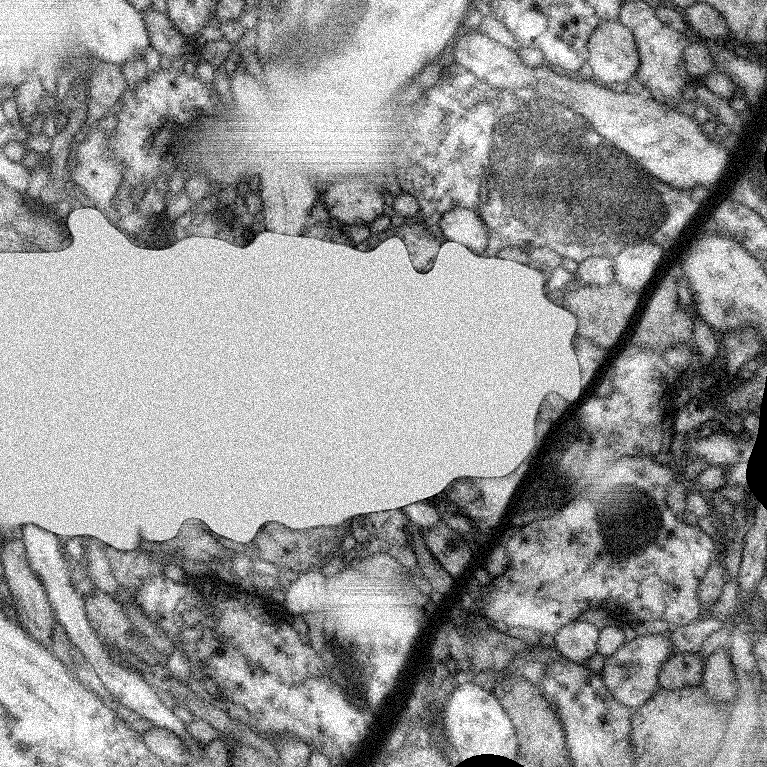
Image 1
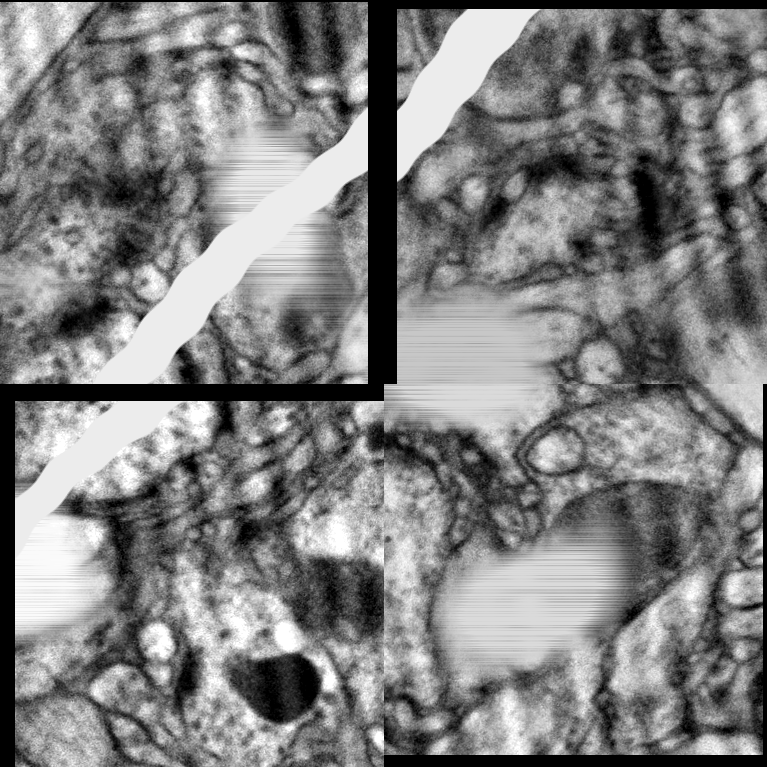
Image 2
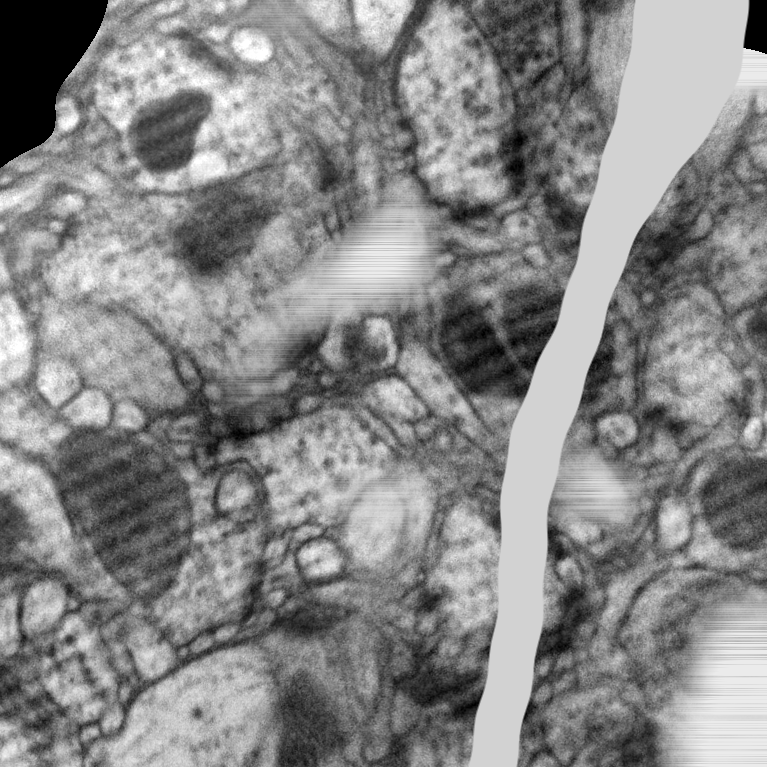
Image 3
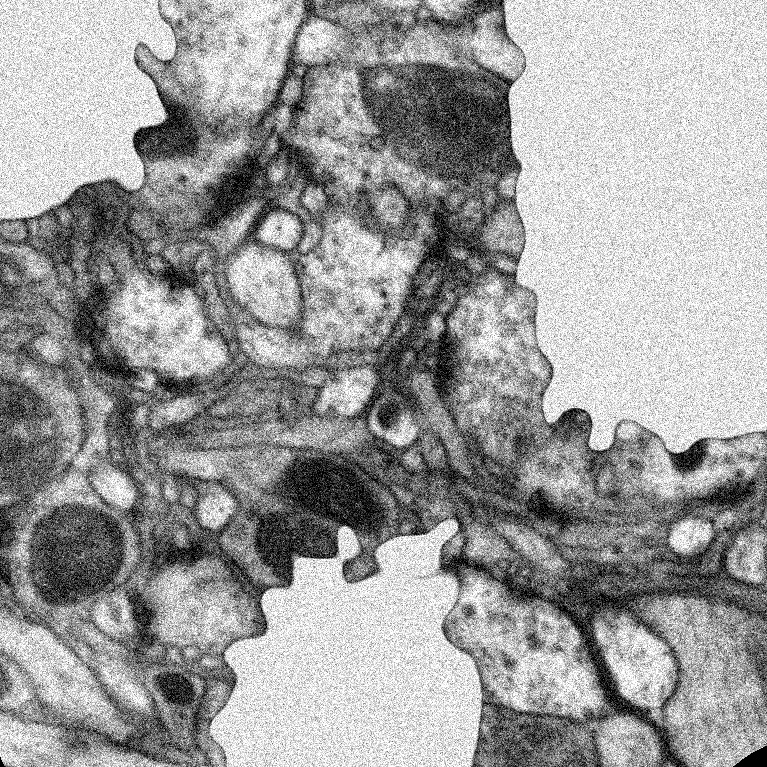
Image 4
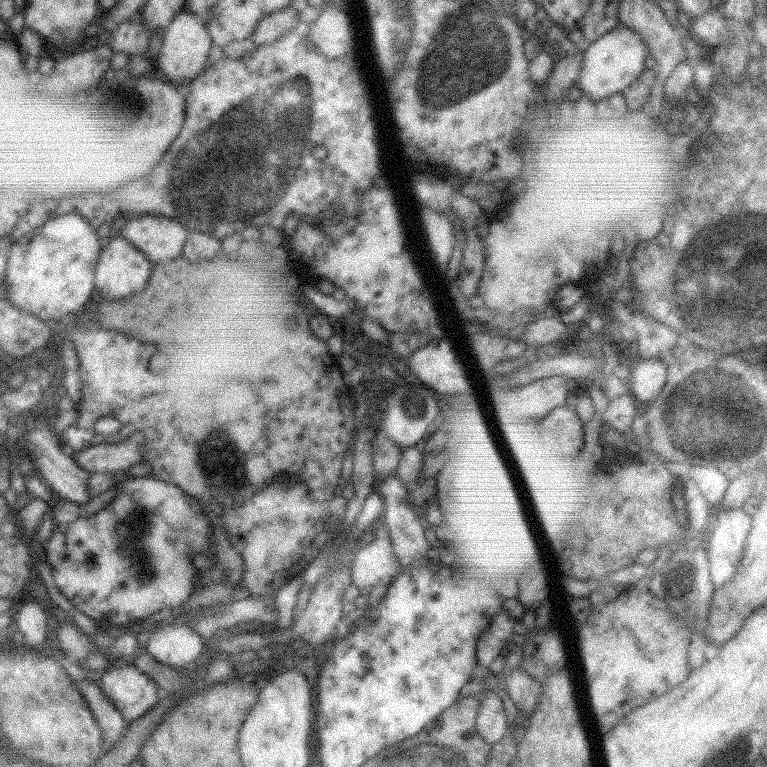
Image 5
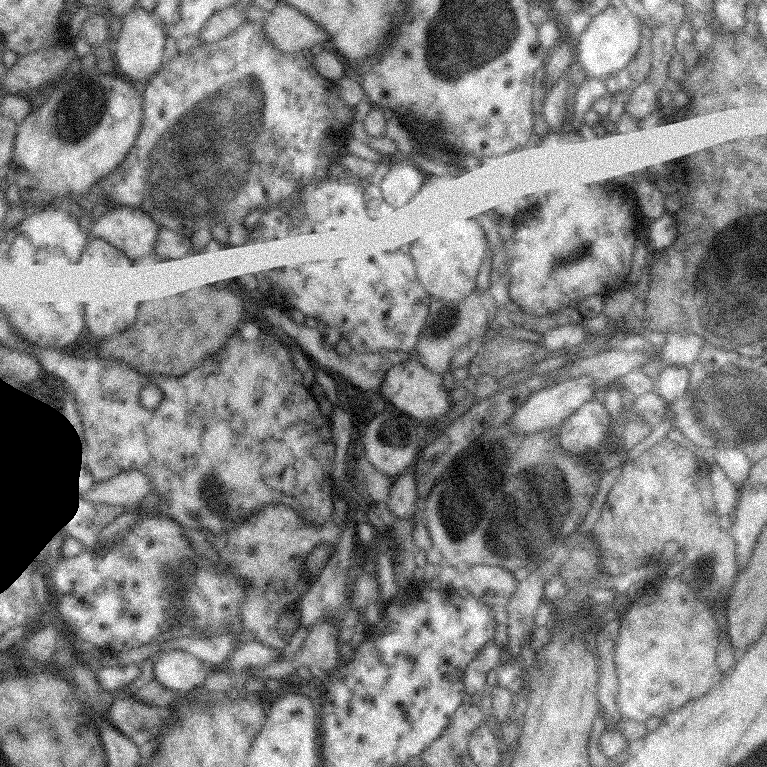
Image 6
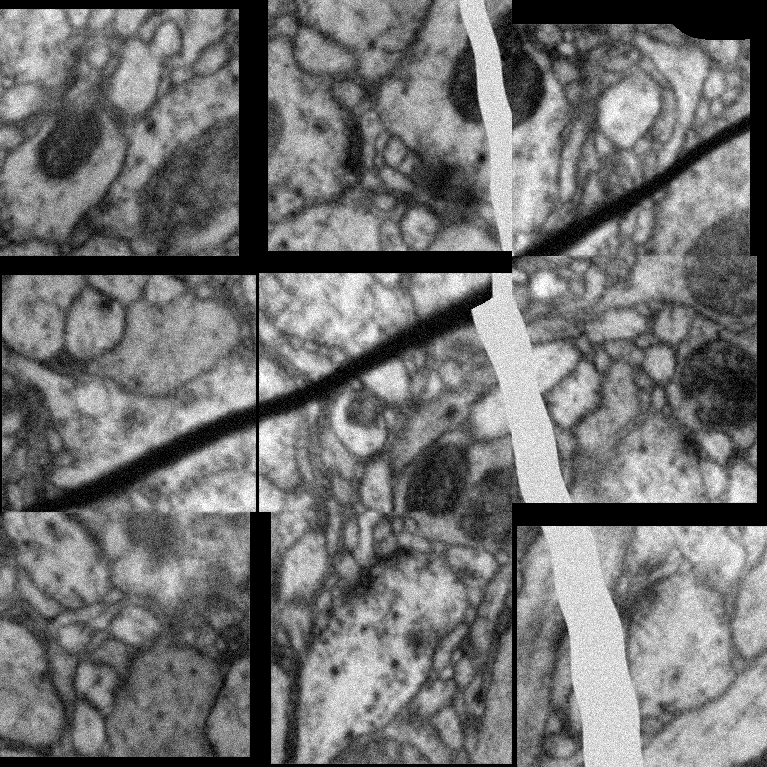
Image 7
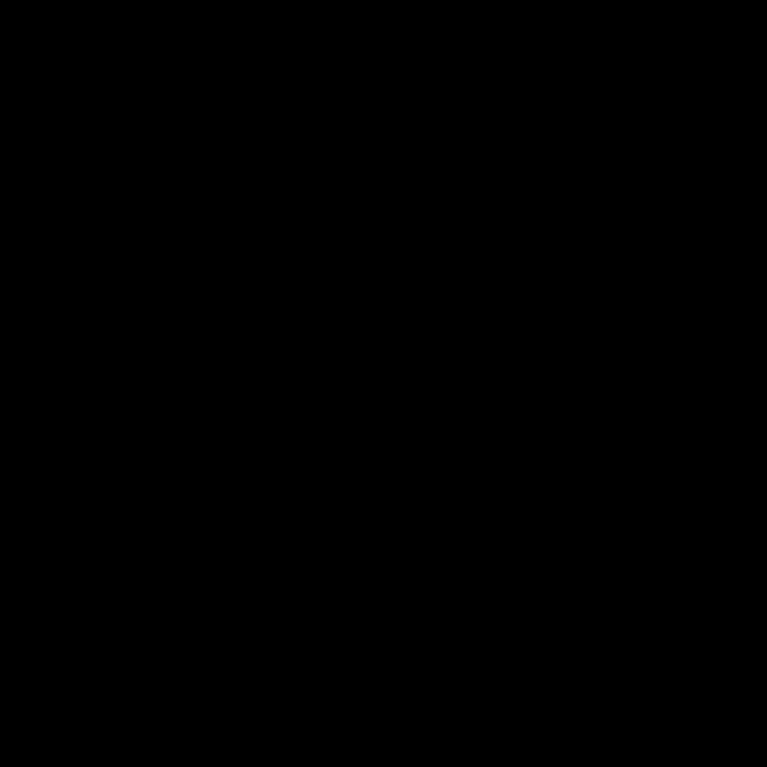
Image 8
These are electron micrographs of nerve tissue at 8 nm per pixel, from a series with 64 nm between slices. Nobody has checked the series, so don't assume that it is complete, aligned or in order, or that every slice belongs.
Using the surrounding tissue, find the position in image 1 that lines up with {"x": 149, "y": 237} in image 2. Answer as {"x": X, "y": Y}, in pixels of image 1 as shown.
{"x": 257, "y": 590}

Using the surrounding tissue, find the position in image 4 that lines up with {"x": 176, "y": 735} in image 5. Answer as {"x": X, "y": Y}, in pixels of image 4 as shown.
{"x": 725, "y": 618}

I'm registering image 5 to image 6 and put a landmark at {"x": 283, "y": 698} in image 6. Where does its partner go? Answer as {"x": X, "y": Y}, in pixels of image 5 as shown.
{"x": 278, "y": 673}

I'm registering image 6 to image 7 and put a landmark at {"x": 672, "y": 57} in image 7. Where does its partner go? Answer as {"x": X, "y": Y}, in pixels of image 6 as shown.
{"x": 643, "y": 1}

